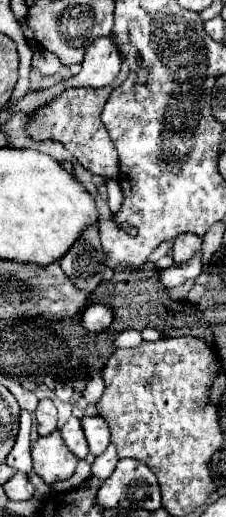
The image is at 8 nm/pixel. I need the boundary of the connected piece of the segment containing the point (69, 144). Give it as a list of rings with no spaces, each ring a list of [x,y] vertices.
[[[122,62],[119,75],[113,79],[111,85],[101,87],[101,89],[93,89],[93,87],[67,87],[61,97],[59,97],[59,115],[53,115],[53,137],[49,137],[49,141],[59,141],[67,147],[67,151],[91,173],[107,177],[107,179],[117,179],[119,173],[119,159],[117,159],[117,151],[115,145],[111,141],[111,137],[107,135],[107,129],[103,127],[99,115],[103,111],[103,103],[109,99],[111,91],[115,87],[119,87],[119,83],[123,83],[123,79],[129,75],[127,65]]]

